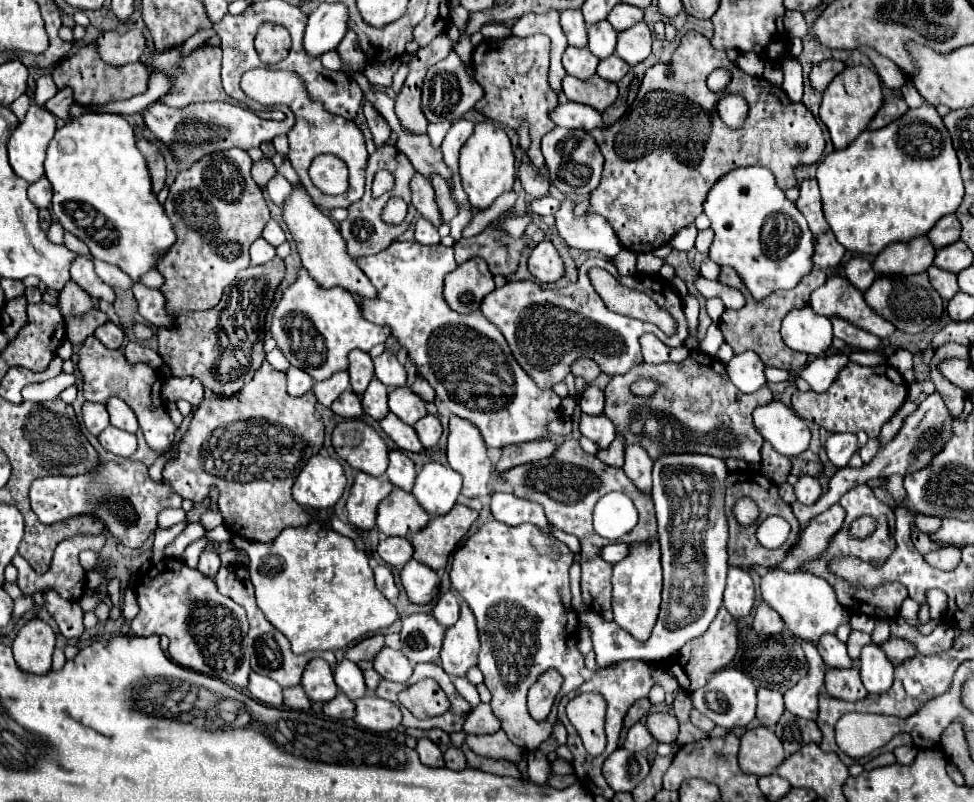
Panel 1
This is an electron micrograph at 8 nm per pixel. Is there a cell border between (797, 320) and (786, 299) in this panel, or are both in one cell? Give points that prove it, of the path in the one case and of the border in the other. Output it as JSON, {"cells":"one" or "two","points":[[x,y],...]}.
{"cells":"two","points":[[809,305],[789,312],[782,321],[780,333],[785,344],[791,350],[804,352],[810,359]]}

